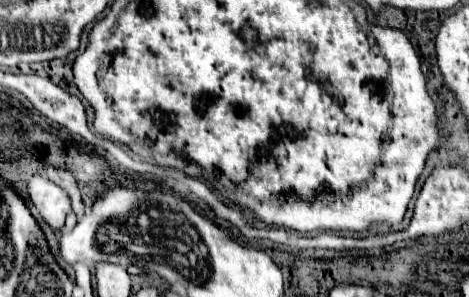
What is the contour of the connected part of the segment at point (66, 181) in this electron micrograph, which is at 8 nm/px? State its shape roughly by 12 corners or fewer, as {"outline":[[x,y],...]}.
{"outline":[[46,166],[44,176],[62,186],[72,200],[74,212],[84,208],[72,172]]}

